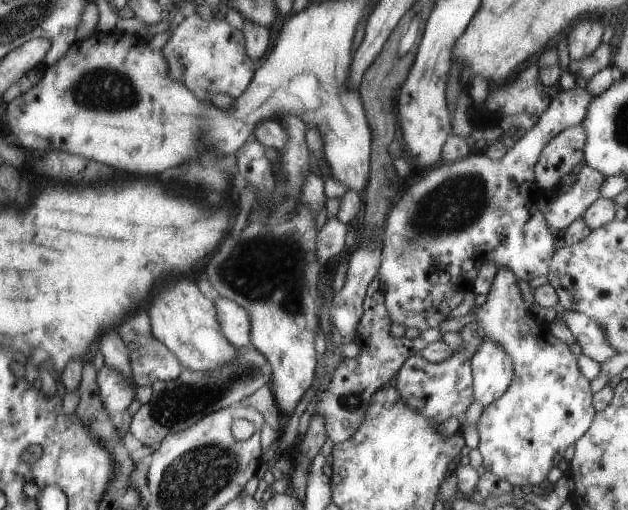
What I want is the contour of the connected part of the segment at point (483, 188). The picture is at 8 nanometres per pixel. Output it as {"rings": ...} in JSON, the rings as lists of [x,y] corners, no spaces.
{"rings":[[[586,88],[563,89],[553,97],[538,122],[505,156],[492,159],[485,151],[472,151],[460,160],[440,164],[413,186],[405,187],[405,193],[385,220],[382,261],[377,274],[391,322],[401,324],[405,329],[419,328],[421,331],[439,327],[449,312],[463,302],[467,291],[472,290],[474,280],[485,263],[510,268],[519,281],[530,282],[537,276],[548,274],[551,257],[556,251],[555,238],[538,207],[542,190],[537,184],[534,168],[543,147],[554,136],[582,122],[592,98]]]}

